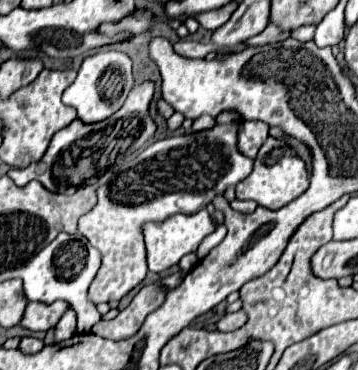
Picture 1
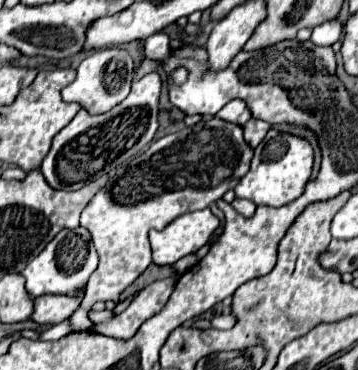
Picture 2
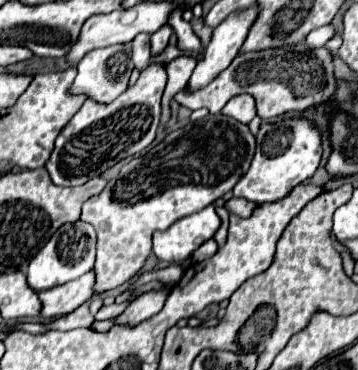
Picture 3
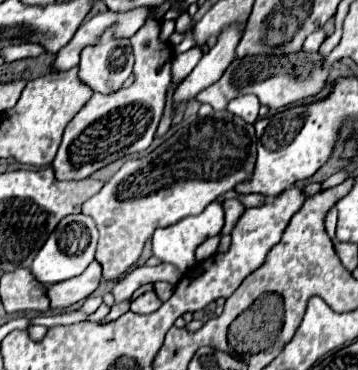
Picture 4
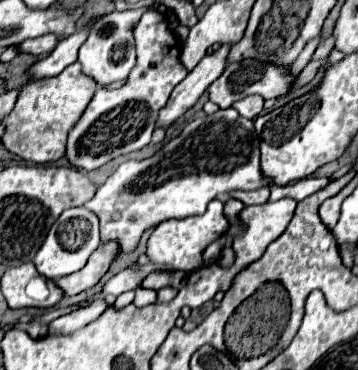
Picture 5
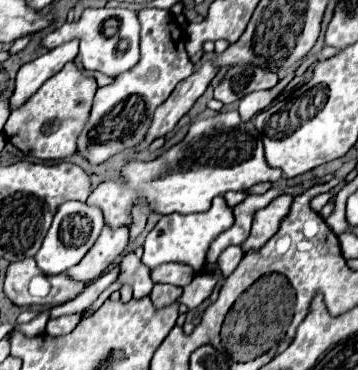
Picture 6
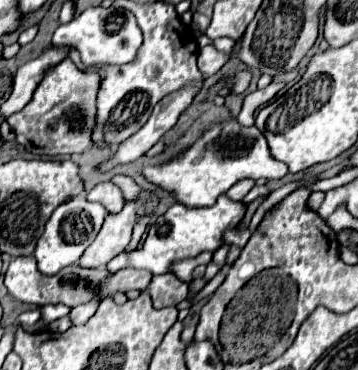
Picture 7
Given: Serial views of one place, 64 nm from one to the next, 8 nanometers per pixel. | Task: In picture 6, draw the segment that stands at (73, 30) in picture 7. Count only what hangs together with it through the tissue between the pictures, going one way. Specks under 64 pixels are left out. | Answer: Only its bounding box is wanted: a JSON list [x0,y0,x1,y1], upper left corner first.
[42,8,140,76]

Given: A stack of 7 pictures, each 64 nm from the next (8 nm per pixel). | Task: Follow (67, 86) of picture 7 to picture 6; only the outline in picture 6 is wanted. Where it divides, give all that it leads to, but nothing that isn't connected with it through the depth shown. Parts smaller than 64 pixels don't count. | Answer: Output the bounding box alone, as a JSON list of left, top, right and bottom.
[4,62,96,160]

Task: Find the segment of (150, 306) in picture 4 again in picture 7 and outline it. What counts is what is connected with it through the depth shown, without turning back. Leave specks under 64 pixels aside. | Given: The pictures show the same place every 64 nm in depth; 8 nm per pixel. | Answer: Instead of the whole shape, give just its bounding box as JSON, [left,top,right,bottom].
[4,256,152,306]

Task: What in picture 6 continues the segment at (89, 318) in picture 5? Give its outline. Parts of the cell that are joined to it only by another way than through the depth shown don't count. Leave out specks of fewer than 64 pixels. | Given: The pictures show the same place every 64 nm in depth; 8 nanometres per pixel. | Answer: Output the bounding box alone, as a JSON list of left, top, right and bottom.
[45,312,83,336]

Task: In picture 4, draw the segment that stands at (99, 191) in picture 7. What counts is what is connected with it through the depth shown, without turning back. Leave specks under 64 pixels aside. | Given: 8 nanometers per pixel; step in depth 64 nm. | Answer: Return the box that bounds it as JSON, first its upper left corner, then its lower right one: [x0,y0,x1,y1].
[82,110,254,280]

